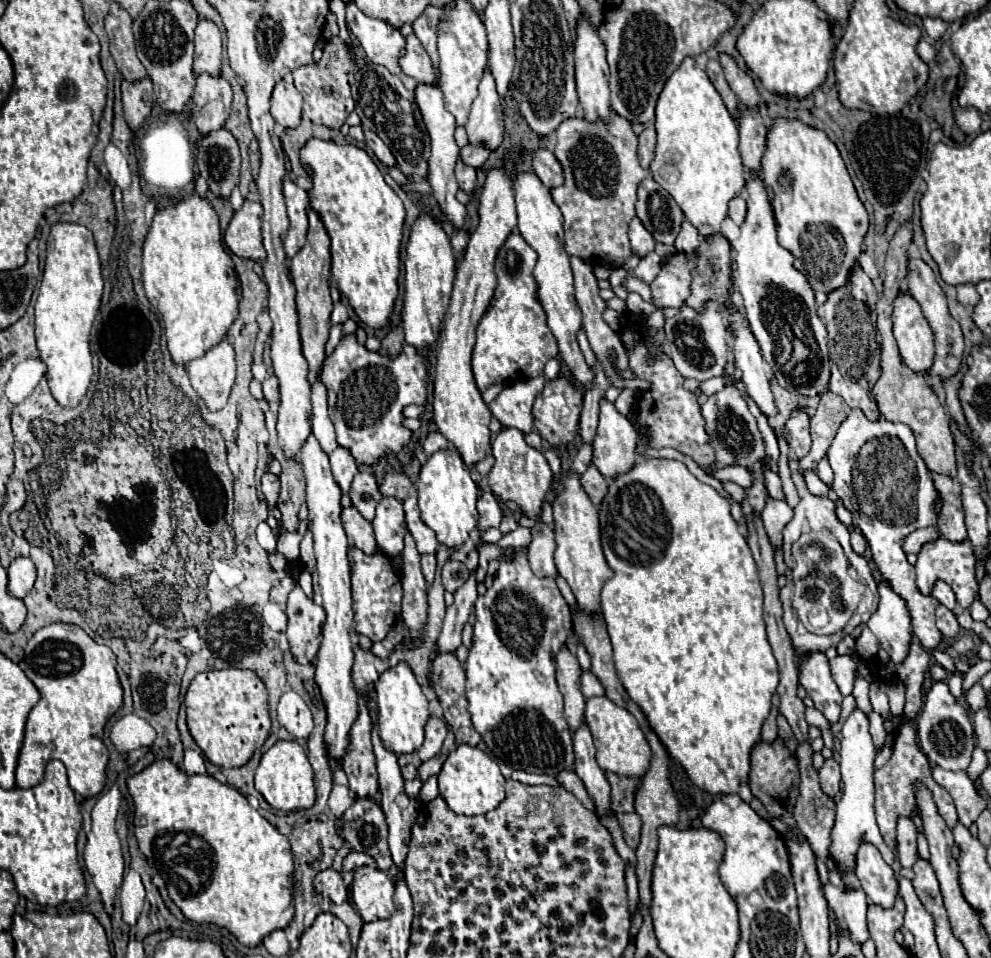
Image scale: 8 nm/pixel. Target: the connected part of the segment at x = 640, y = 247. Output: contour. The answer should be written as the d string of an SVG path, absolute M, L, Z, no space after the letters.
M639 218L631 220L629 226L629 240L631 240L631 248L635 254L645 256L647 252L651 252L655 248L655 240L651 236L651 232L643 226L643 222Z

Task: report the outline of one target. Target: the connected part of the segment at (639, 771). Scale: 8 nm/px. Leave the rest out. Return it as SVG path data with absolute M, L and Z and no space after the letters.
M593 696L587 700L587 706L585 706L585 724L593 734L593 742L597 748L597 762L603 770L625 774L631 778L639 778L643 776L643 772L647 772L649 760L651 760L651 748L635 716L629 710L617 706L607 696Z

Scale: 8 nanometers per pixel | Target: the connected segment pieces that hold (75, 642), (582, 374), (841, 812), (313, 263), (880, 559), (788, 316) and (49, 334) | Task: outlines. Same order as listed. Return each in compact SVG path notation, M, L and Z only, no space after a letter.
M55 622L39 628L31 636L25 648L25 658L19 662L19 666L27 674L27 678L37 686L41 700L29 712L25 724L25 740L15 772L17 788L33 788L35 784L39 784L49 758L57 758L67 768L69 786L73 788L73 792L81 794L83 798L97 796L105 786L105 766L109 760L109 752L103 744L103 728L107 718L115 714L123 704L123 690L115 672L115 654L109 646L97 644L83 628L75 624Z
M521 172L513 180L513 192L517 202L517 214L519 214L519 232L527 240L527 244L539 254L537 266L533 270L535 280L539 284L537 296L547 312L547 324L551 332L555 334L559 342L559 352L567 366L571 368L575 380L583 386L587 386L593 380L593 372L587 366L579 344L577 344L577 330L581 328L581 310L575 300L575 286L573 286L573 272L569 264L569 254L563 248L563 216L559 208L555 206L549 188L541 184L541 180L535 174Z
M857 708L843 724L841 730L841 776L843 776L843 796L837 802L837 818L835 818L835 826L831 832L833 844L831 844L831 854L837 860L839 868L845 872L851 872L855 866L855 852L861 840L867 840L871 844L875 844L885 862L892 865L895 862L895 854L887 848L887 844L883 842L877 822L875 822L875 810L873 810L873 760L875 760L875 746L873 740L869 736L869 718Z
M309 208L309 232L305 246L297 252L297 256L291 260L291 278L297 288L297 314L299 314L299 334L301 334L301 346L303 356L309 364L309 384L315 384L321 374L321 366L325 360L325 344L329 340L329 328L331 328L331 310L333 300L329 296L329 276L331 276L331 256L329 256L329 236L323 228L323 222L319 216Z
M851 410L851 414L839 426L827 458L835 472L831 490L853 514L855 524L861 528L863 536L869 542L879 572L907 602L913 634L919 638L923 648L937 648L941 642L941 632L935 626L935 608L939 606L939 602L933 596L925 596L919 592L915 584L915 568L907 562L901 548L903 536L917 528L937 524L937 492L931 484L929 470L915 448L911 428L901 422L889 422L885 418L871 422L863 416L863 412Z
M749 174L747 178L747 220L741 226L739 238L731 244L735 248L735 262L737 262L737 280L735 286L743 296L743 308L747 312L747 320L751 324L751 332L759 342L761 354L771 366L775 378L779 384L795 394L801 396L815 396L821 394L825 384L829 382L831 366L829 366L829 352L827 352L827 330L823 320L817 316L817 304L815 304L815 292L807 278L793 266L795 258L789 250L785 250L777 242L777 226L775 216L771 212L771 204L763 186L763 180L755 174Z
M57 222L47 240L47 260L39 298L35 302L35 336L39 356L47 366L47 380L55 400L63 408L73 408L85 396L93 366L89 332L101 306L103 278L93 232L83 224Z

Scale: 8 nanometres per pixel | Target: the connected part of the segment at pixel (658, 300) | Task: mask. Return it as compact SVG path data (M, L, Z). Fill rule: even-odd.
M677 252L665 260L661 272L651 282L655 306L679 308L685 302L685 298L691 294L695 260L697 256L685 252Z

